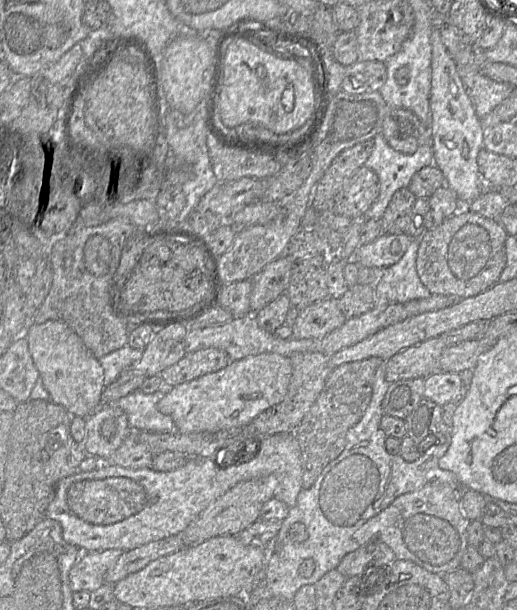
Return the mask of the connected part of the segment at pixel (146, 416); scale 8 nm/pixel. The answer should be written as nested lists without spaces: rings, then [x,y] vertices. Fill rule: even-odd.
[[[165,387],[154,393],[145,394],[138,389],[115,402],[126,413],[130,430],[178,432],[173,419],[162,414],[157,408],[157,403],[167,391],[168,387]]]

